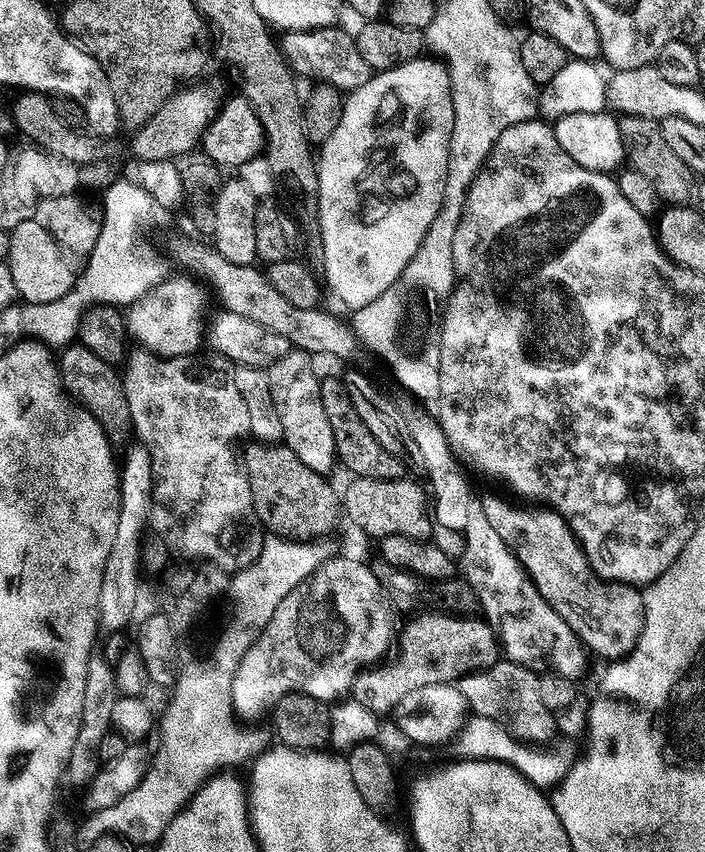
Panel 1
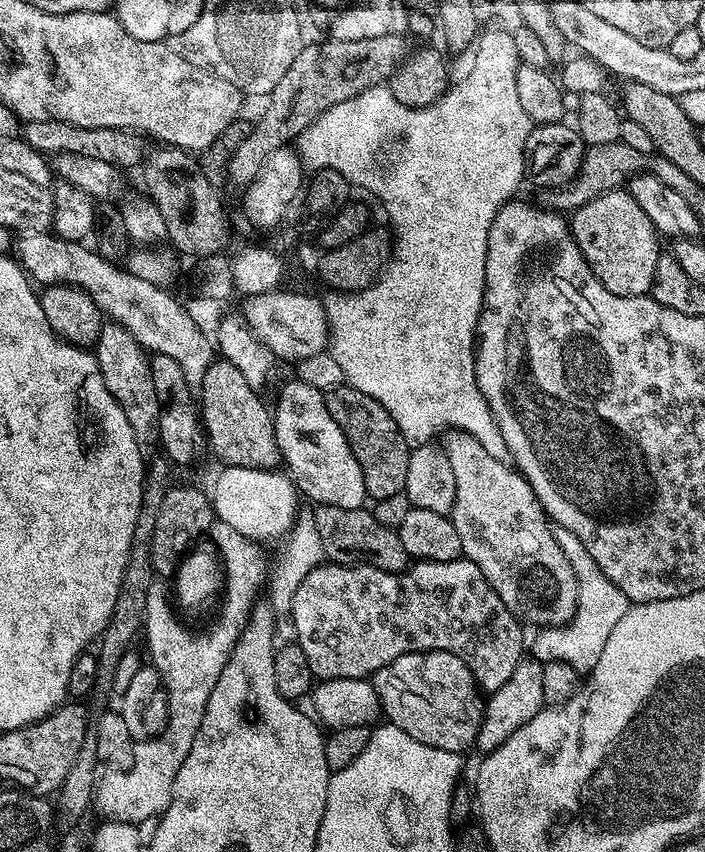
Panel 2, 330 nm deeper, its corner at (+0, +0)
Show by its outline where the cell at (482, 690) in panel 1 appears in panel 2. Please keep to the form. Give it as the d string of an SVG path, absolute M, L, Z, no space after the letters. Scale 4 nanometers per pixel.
M411 652L394 658L382 670L373 672L370 681L380 699L380 711L386 717L387 723L393 724L398 730L404 730L418 742L426 746L440 747L457 753L463 753L463 748L472 748L476 743L482 719L482 698L478 691L476 679L468 669L468 663L453 652Z

